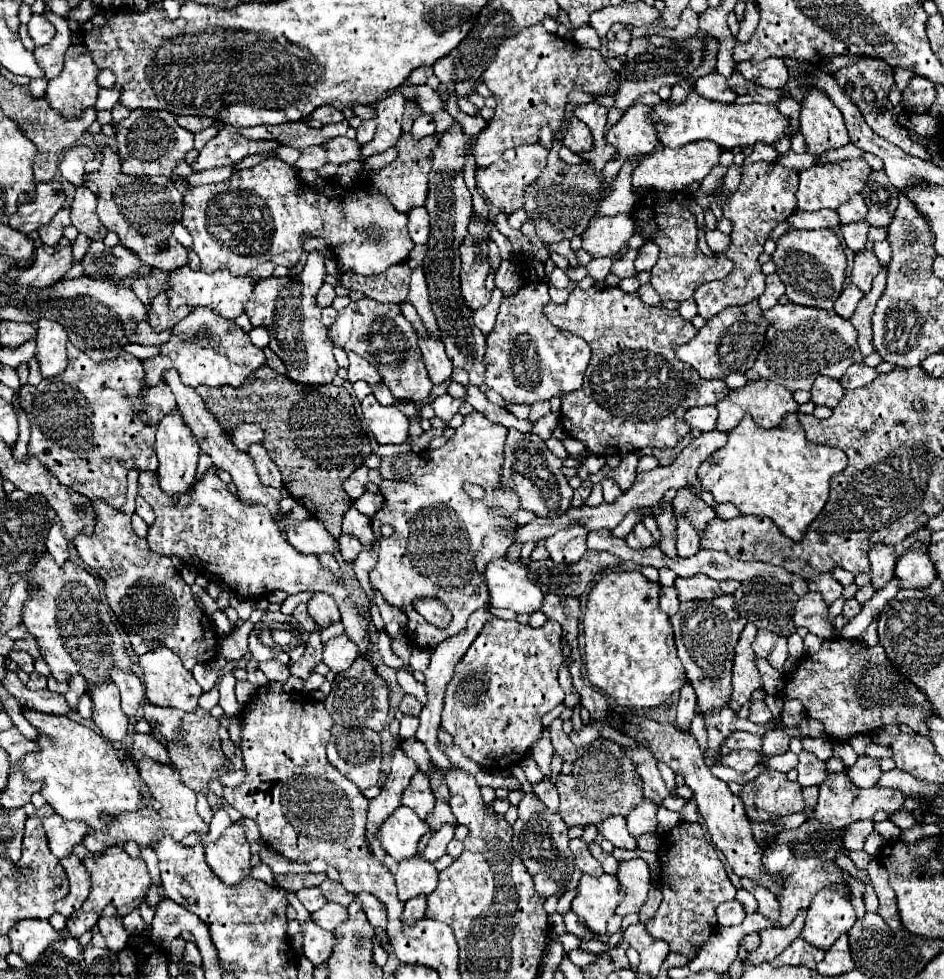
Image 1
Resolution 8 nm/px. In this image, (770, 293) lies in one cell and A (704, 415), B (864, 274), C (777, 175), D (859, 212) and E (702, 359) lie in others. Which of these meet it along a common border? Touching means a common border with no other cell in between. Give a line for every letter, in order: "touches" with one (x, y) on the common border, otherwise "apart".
A: apart
B: apart
C: touches (764, 287)
D: apart
E: touches (759, 305)

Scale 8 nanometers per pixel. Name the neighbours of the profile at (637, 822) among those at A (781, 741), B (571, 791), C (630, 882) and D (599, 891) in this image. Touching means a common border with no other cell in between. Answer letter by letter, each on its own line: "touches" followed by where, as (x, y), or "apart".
A: apart
B: touches (634, 807)
C: apart
D: apart

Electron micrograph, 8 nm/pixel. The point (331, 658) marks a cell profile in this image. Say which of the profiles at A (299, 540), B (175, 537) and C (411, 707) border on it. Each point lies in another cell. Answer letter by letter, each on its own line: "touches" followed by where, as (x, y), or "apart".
A: apart
B: touches (353, 641)
C: apart

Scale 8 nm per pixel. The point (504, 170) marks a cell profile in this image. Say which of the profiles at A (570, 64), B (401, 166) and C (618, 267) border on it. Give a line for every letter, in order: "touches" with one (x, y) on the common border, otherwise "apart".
A: touches (508, 149)
B: apart
C: apart

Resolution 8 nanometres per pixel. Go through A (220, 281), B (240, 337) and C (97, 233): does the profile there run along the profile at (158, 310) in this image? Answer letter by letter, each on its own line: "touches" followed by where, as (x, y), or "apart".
A: touches (176, 307)
B: touches (181, 319)
C: apart

